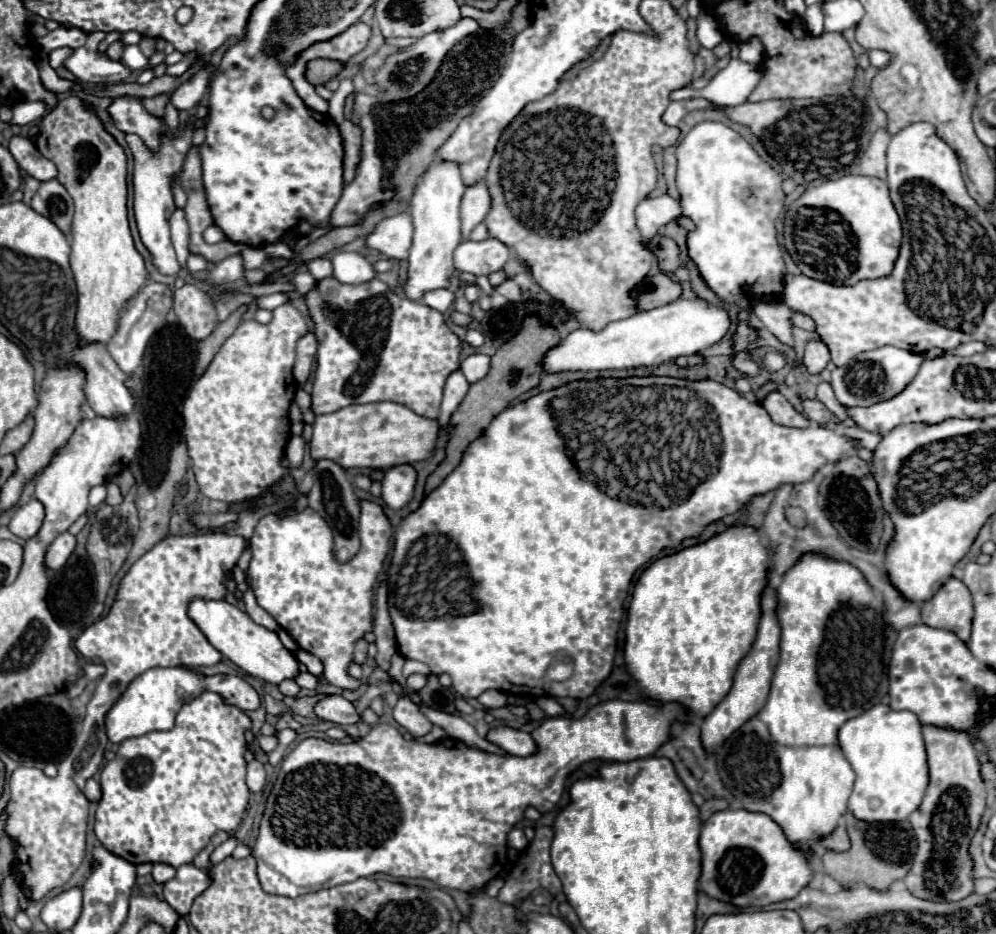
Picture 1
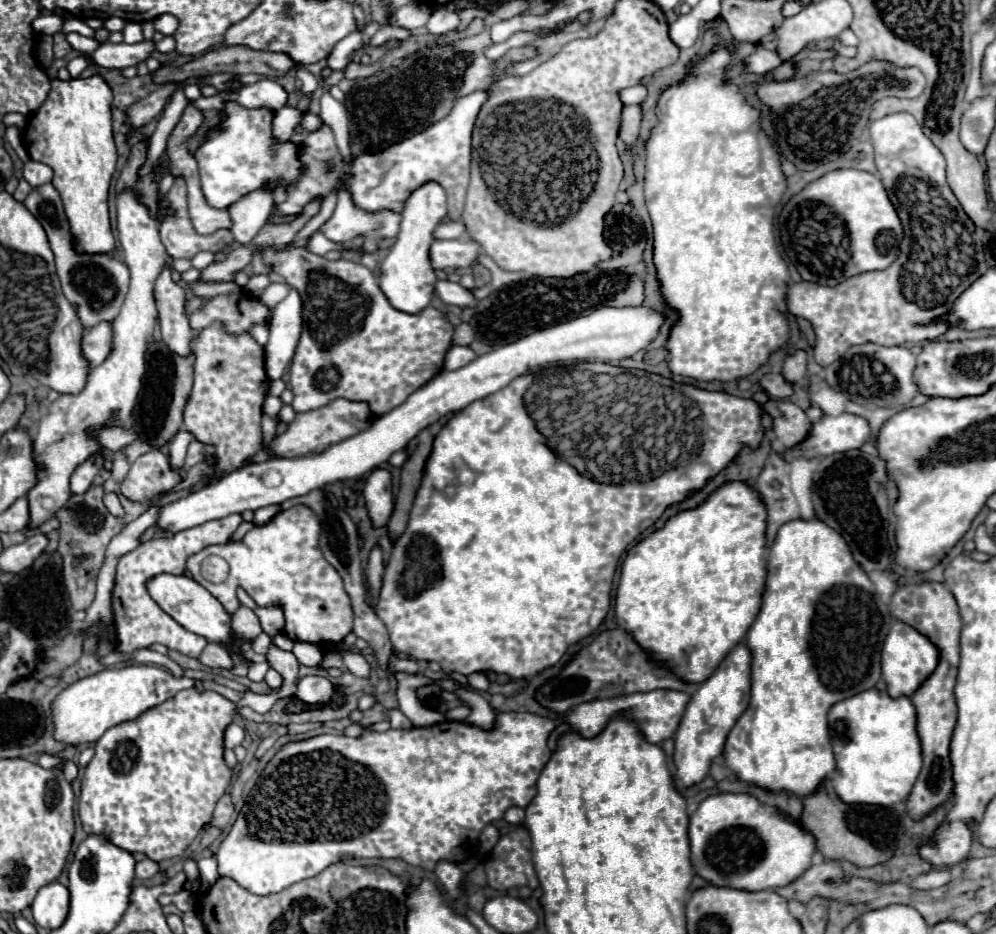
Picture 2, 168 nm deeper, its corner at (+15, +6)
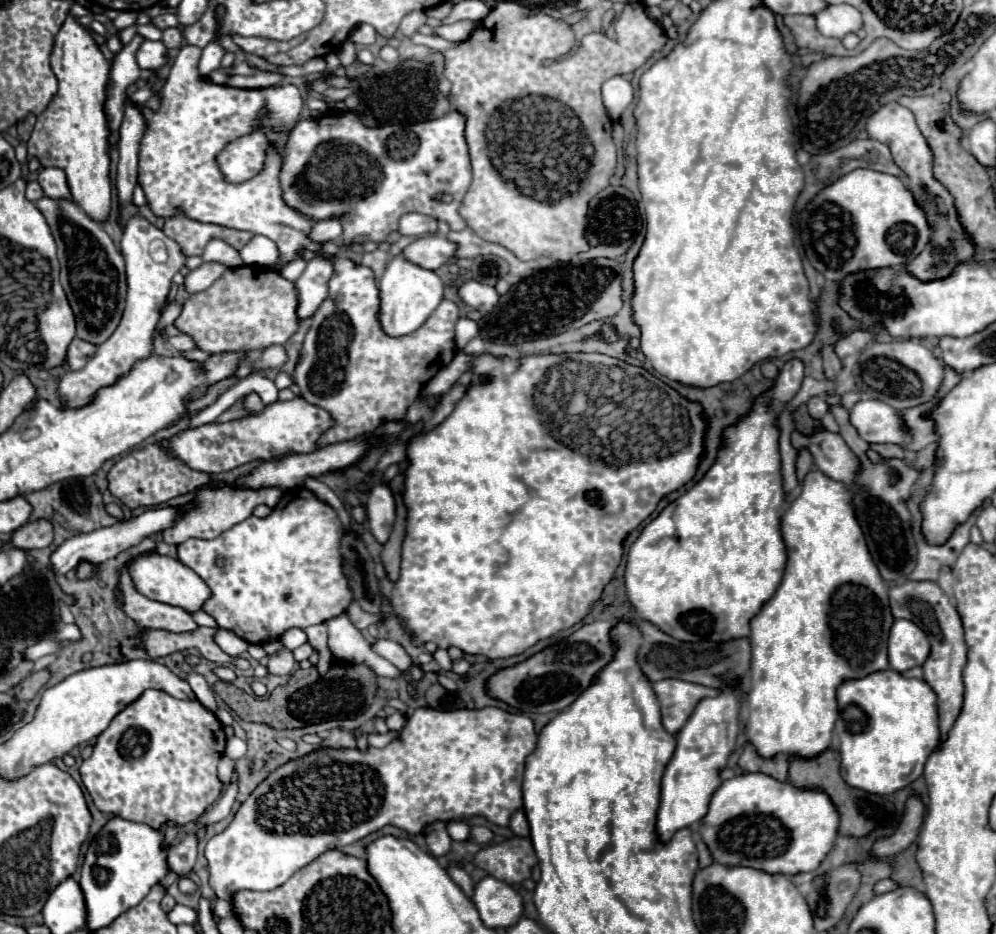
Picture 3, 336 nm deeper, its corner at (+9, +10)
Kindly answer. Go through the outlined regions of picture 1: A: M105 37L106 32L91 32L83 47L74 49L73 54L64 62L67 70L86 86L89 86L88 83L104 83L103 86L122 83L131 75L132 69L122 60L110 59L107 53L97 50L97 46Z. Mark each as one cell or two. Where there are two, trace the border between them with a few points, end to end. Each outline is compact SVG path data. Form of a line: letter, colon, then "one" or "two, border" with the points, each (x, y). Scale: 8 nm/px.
A: one

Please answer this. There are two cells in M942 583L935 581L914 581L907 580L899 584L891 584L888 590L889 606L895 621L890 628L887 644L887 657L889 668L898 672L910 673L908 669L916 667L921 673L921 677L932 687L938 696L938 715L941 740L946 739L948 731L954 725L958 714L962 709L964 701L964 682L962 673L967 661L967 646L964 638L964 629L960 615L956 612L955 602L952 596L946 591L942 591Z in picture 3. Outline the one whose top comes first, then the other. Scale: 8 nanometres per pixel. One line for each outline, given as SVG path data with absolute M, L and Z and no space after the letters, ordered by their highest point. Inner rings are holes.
M907 580L891 584L888 590L890 611L894 619L913 621L929 638L930 653L926 662L919 667L921 677L932 687L938 696L938 715L941 740L946 739L954 725L964 701L964 682L962 673L967 661L967 646L960 615L956 612L952 596L942 591L942 583L935 581Z
M895 619L890 628L887 644L889 668L910 673L908 669L918 669L930 653L929 638L913 621Z

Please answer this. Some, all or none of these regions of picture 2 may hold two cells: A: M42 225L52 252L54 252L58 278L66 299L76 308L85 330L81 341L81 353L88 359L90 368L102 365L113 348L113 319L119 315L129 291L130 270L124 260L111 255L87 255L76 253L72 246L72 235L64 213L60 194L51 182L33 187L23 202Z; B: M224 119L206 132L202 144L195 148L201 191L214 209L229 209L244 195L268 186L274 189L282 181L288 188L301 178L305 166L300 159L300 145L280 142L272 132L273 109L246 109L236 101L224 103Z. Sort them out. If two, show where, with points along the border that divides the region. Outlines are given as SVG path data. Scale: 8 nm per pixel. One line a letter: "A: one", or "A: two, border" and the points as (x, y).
A: two, border (112, 321), (102, 320), (98, 324), (85, 329)
B: one

